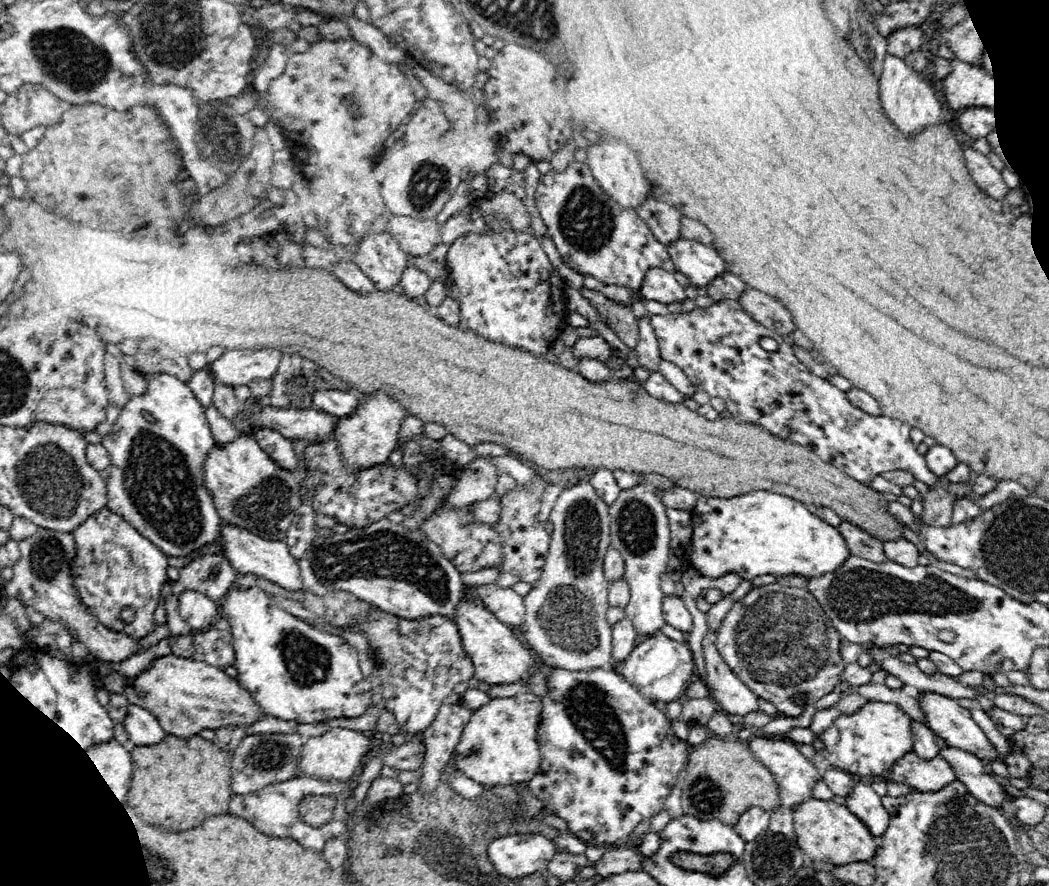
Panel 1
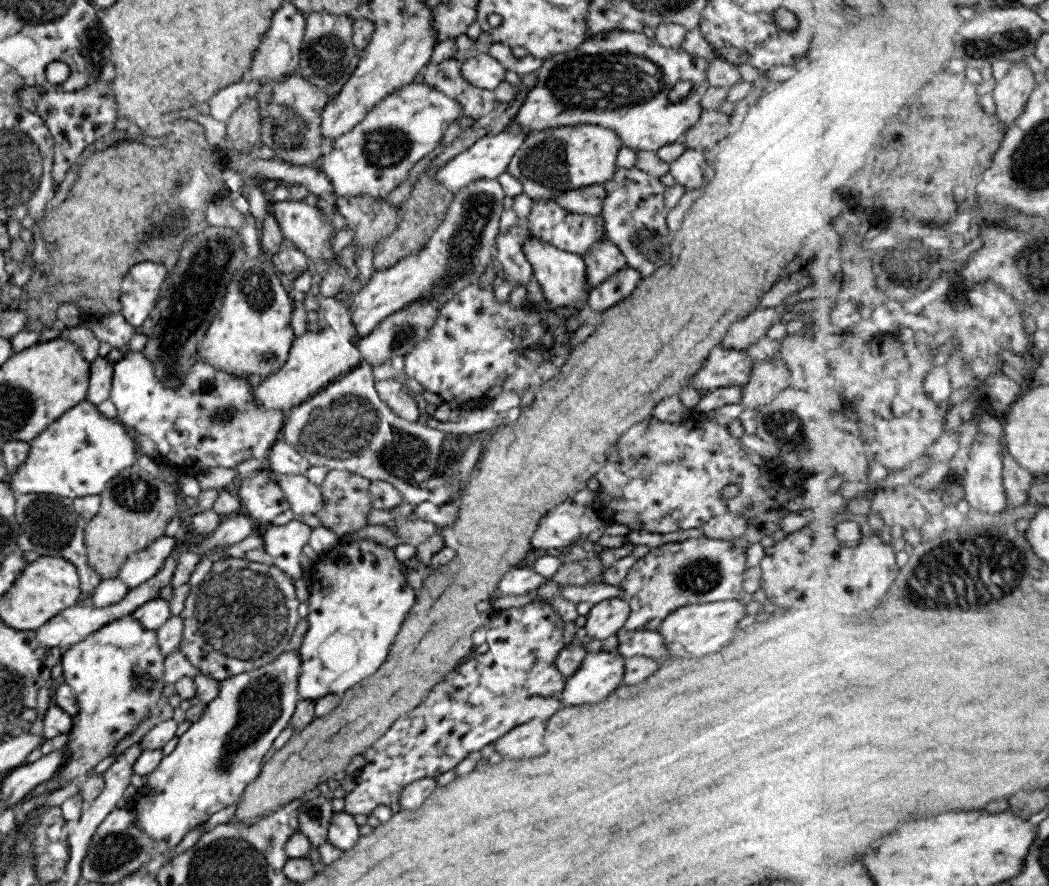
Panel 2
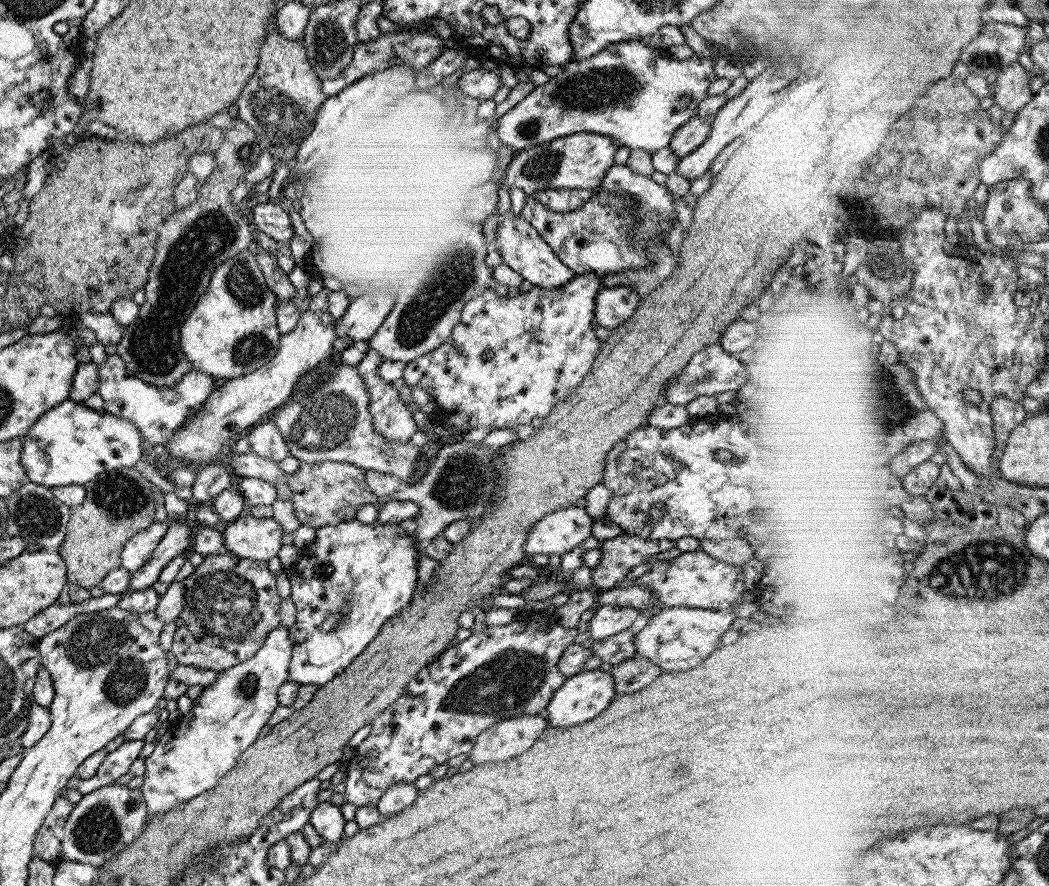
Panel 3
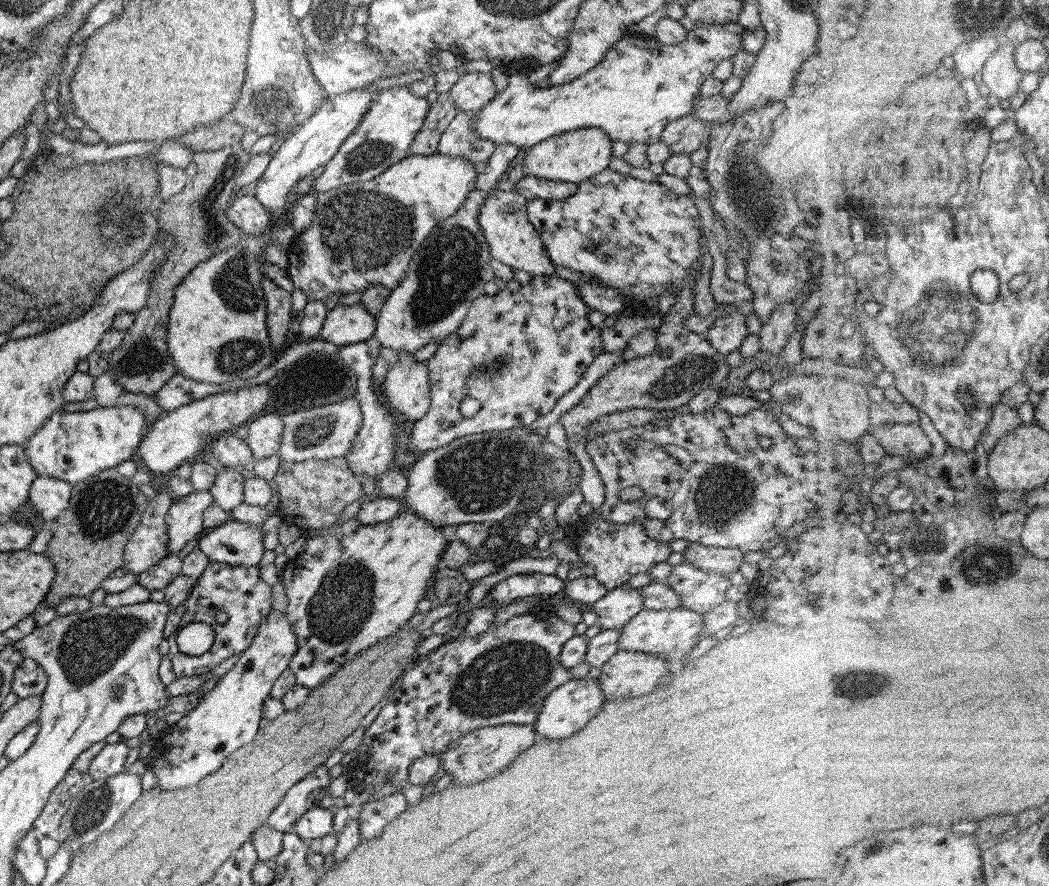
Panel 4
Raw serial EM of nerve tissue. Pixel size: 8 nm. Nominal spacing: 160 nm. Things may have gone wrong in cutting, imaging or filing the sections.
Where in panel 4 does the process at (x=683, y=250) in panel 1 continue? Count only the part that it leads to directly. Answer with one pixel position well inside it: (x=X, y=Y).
(x=571, y=706)

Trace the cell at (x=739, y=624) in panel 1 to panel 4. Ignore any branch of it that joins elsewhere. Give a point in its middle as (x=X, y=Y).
(x=238, y=591)

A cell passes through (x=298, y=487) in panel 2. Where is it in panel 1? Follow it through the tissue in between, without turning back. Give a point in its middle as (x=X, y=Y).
(x=640, y=530)

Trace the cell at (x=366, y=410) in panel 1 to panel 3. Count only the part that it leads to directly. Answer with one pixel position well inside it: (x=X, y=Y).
(x=522, y=249)

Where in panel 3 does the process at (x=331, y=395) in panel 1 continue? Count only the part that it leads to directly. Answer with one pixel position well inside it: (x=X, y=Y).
(x=614, y=306)

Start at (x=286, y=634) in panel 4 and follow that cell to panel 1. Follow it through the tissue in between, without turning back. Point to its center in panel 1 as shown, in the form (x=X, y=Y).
(x=886, y=603)

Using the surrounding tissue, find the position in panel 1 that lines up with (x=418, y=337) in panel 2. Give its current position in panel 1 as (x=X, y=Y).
(x=474, y=574)

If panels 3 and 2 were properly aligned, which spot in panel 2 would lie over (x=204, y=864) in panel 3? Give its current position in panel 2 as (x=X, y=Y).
(x=209, y=873)

